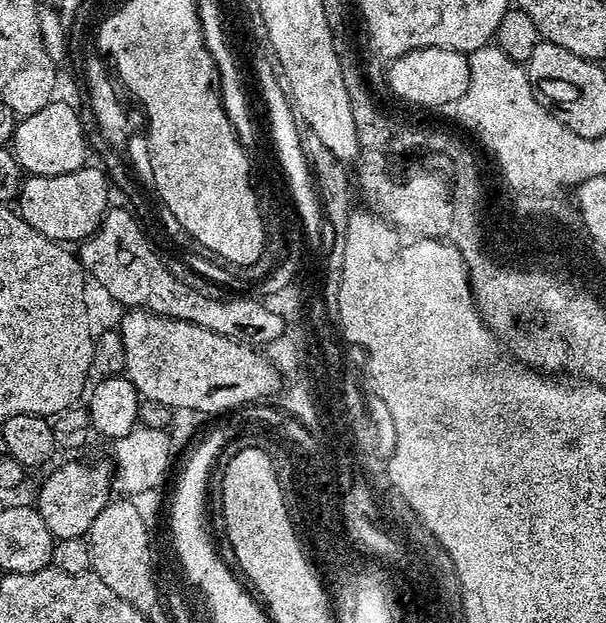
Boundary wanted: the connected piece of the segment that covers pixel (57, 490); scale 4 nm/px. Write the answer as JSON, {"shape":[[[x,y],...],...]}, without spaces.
{"shape":[[[72,460],[69,464],[58,465],[45,478],[34,507],[42,514],[42,522],[46,522],[56,540],[87,537],[91,524],[113,499],[114,472],[105,464],[83,464],[80,460]]]}

